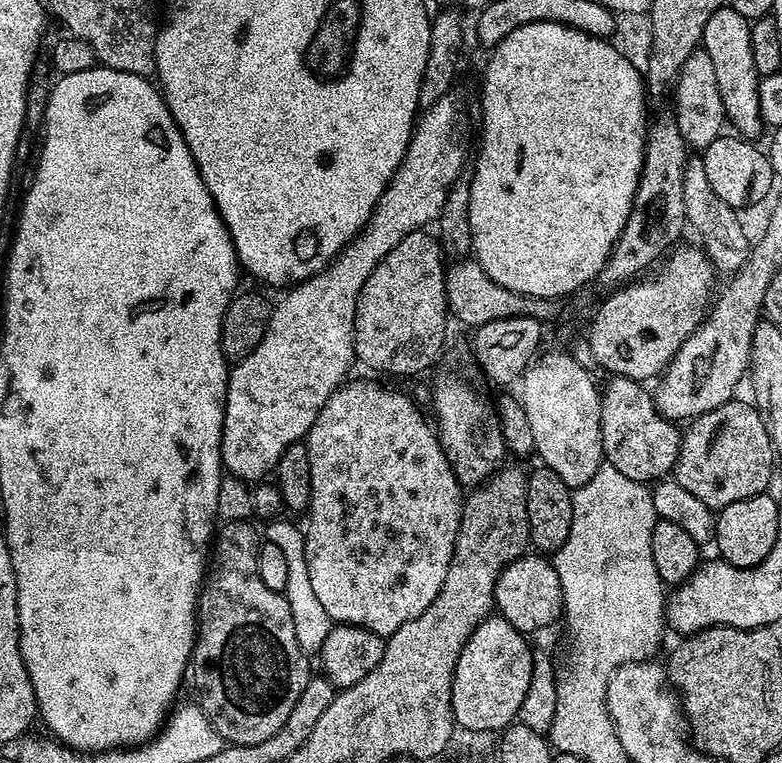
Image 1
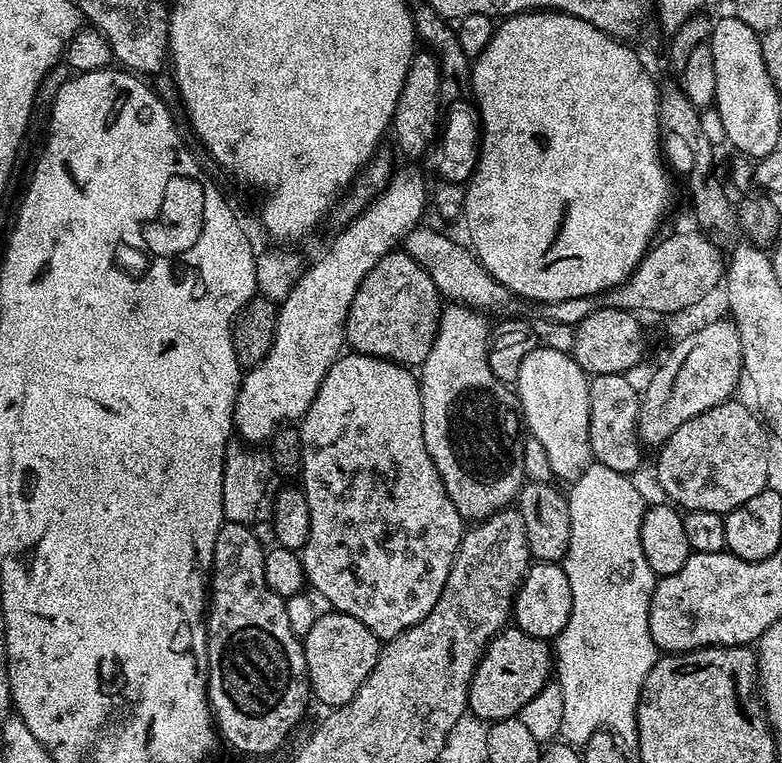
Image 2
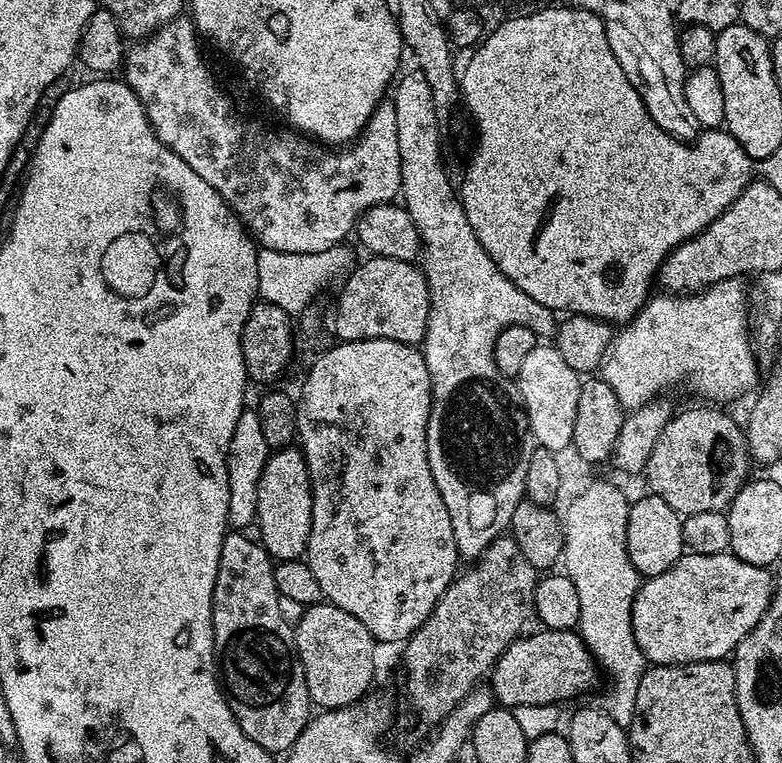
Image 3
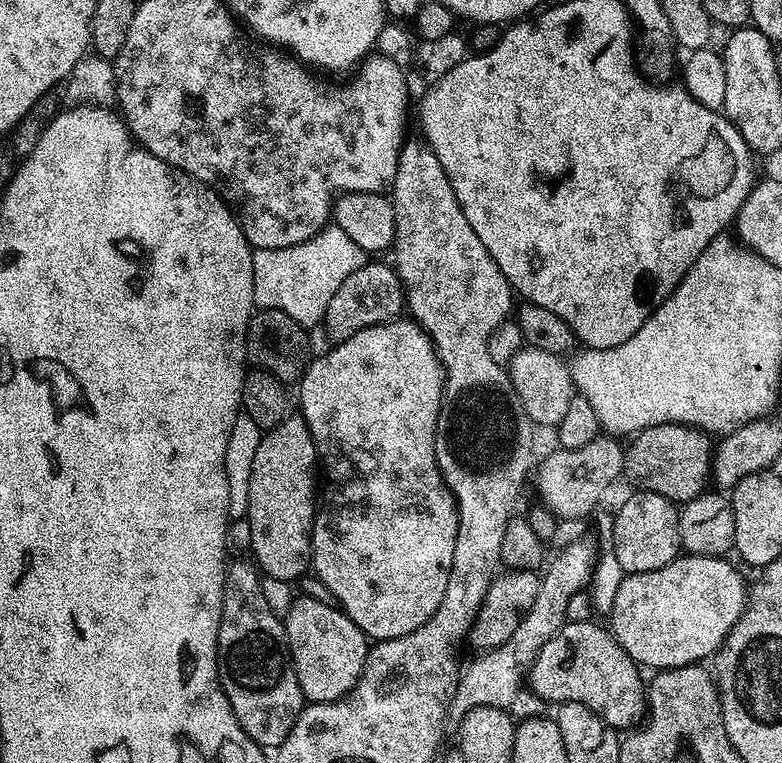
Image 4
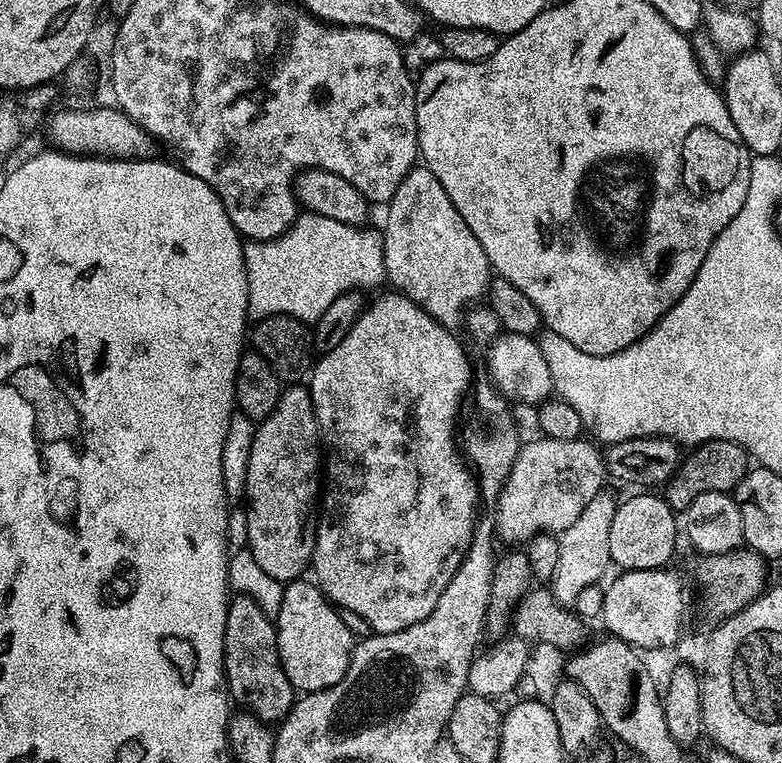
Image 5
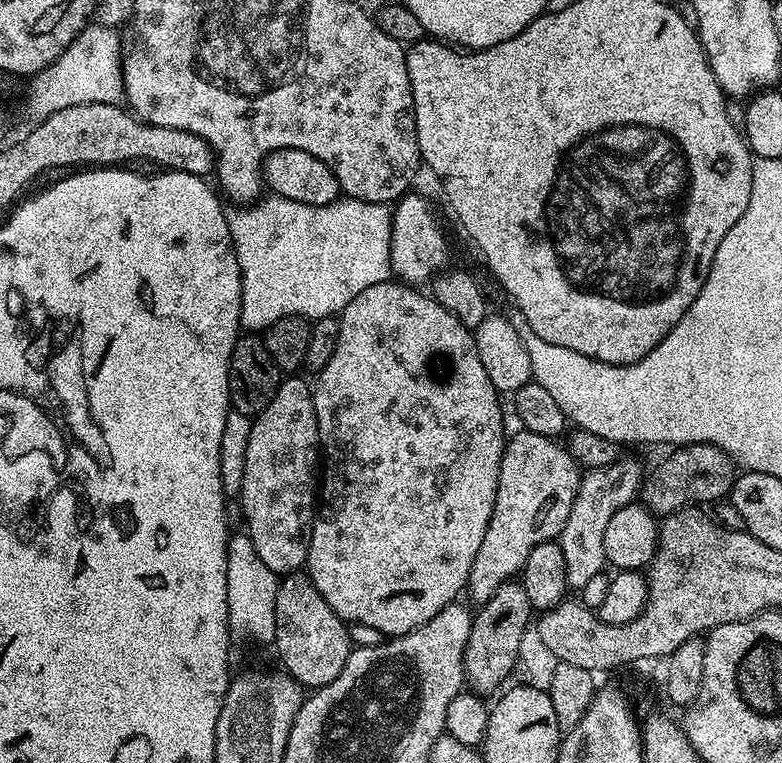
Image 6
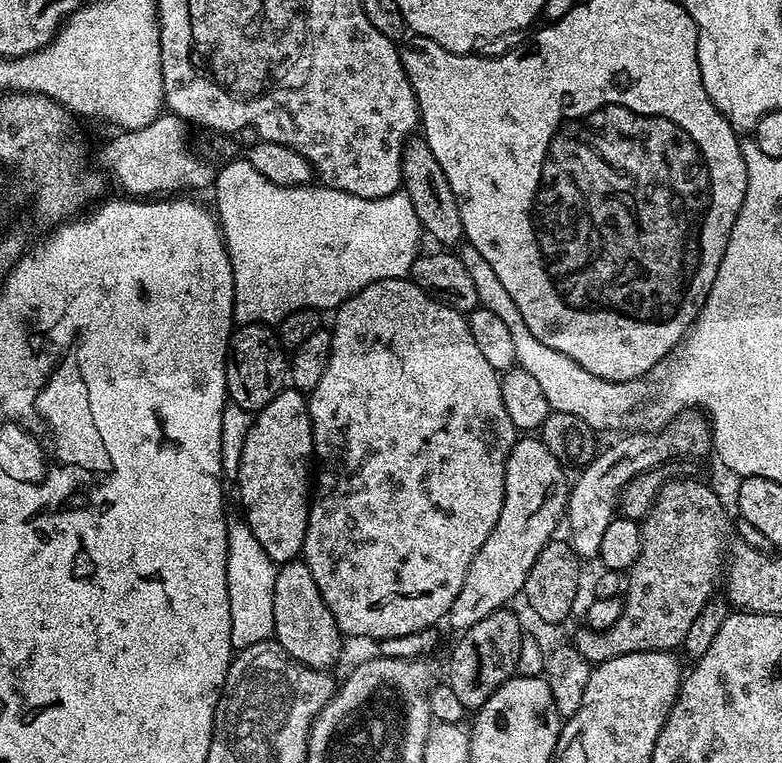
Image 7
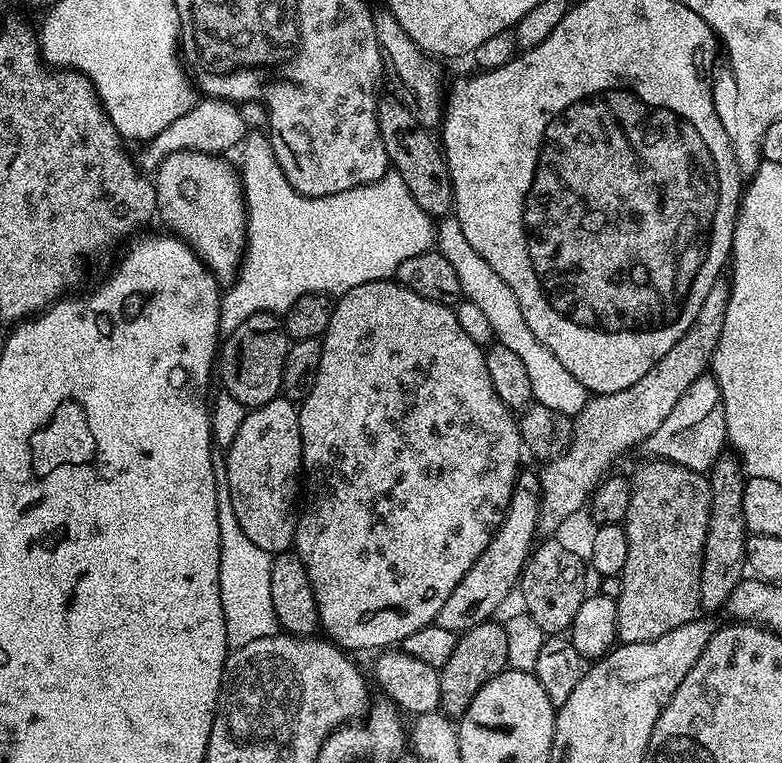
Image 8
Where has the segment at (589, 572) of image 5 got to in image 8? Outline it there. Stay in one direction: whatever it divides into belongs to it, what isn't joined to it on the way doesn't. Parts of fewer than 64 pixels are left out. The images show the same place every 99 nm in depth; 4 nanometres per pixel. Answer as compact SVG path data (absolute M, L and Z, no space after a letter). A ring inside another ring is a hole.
M705 374L696 379L678 398L674 410L664 419L662 426L650 434L646 442L651 455L674 462L678 466L686 466L695 472L707 473L712 463L721 452L725 451L728 431L726 430L726 414L718 382L711 375Z

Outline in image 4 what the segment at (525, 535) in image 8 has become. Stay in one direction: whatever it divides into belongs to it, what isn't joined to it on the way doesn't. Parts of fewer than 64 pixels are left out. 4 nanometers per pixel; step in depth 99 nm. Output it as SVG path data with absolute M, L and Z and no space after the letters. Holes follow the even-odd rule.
M601 434L578 450L560 448L539 464L534 472L539 503L548 508L561 521L580 520L596 508L604 491L624 472L625 445L611 434Z

